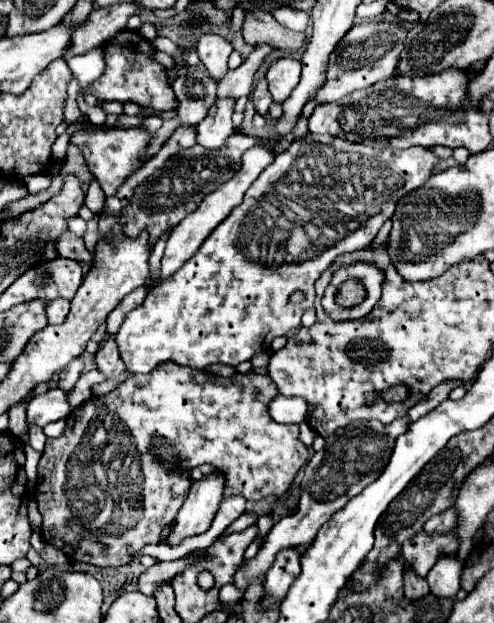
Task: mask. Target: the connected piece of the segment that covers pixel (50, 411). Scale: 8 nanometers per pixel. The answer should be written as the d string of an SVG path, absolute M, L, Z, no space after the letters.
M63 388L47 390L39 396L35 396L27 408L27 424L45 426L49 422L57 422L61 418L67 418L71 412L69 406L69 392Z

